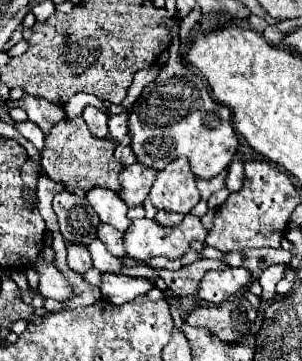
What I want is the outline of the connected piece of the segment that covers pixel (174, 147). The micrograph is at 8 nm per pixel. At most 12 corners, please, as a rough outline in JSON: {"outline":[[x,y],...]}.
{"outline":[[179,56],[129,110],[137,162],[185,156],[197,178],[239,148],[231,110]]}

